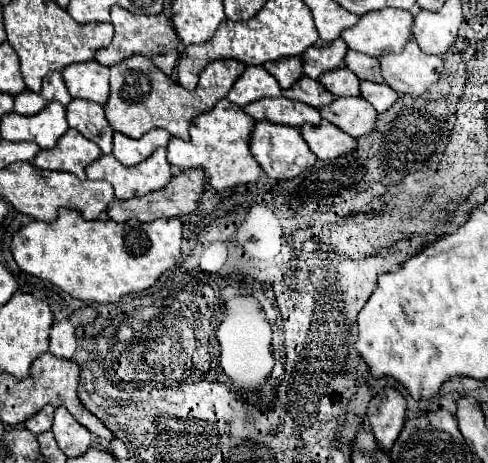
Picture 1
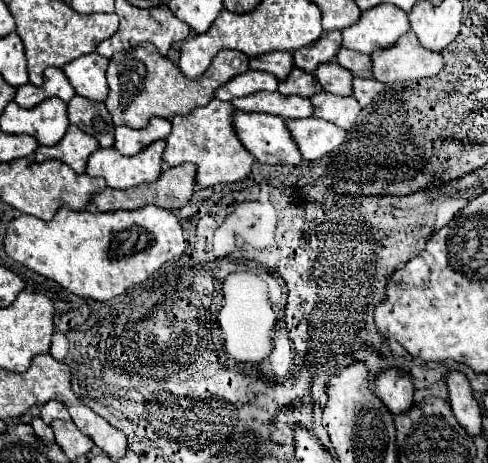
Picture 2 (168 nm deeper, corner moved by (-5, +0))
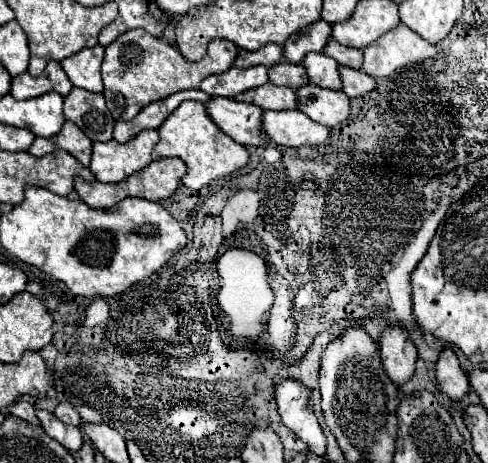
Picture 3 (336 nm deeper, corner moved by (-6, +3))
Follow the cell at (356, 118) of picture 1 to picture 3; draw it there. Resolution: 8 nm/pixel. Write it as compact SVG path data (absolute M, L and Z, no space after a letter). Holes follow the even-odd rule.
M305 84L297 92L299 110L323 126L337 126L349 118L349 98L343 92Z

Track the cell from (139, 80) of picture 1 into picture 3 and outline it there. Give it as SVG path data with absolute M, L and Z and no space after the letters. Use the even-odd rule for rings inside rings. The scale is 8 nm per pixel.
M127 30L119 34L107 48L103 58L103 96L107 100L107 108L111 110L115 120L133 120L137 112L161 98L167 98L169 94L175 94L179 90L199 88L201 80L225 72L233 66L237 56L237 46L233 42L227 42L223 38L215 38L207 46L207 54L199 62L189 62L183 58L183 54L177 50L177 46L169 44L165 38L153 38L151 34L143 30Z

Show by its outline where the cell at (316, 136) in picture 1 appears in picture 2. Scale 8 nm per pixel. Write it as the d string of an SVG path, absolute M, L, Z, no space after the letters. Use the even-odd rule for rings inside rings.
M308 117L308 119L294 119L286 121L300 153L304 159L320 159L326 153L334 151L338 145L346 141L346 131L336 127L330 121Z

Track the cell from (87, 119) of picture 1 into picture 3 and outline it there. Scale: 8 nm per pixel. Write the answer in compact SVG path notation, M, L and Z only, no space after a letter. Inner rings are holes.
M73 88L65 96L63 116L75 122L93 142L109 142L113 138L113 116L101 94L91 94L83 88Z

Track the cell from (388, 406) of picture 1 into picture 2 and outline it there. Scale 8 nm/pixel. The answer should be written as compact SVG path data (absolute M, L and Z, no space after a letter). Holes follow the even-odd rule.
M398 369L382 371L372 383L372 391L378 395L378 399L382 399L390 413L404 413L414 403L412 381L404 371Z

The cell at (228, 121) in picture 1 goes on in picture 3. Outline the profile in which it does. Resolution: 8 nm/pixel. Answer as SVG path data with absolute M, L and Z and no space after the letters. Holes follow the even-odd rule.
M187 100L179 104L179 108L159 126L157 132L159 132L159 144L155 146L155 154L161 158L173 158L173 156L181 158L187 164L183 186L191 190L199 190L211 180L227 176L249 162L247 148L237 144L233 138L229 138L215 126L201 102Z

